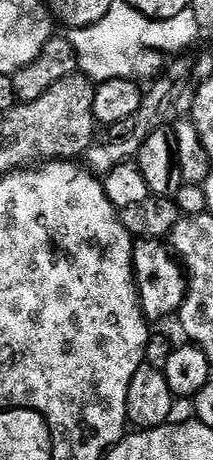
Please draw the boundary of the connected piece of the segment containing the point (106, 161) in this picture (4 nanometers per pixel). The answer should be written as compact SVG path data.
M184 58L173 59L166 68L165 74L160 76L144 93L142 104L139 106L139 111L133 119L132 131L128 134L126 139L115 139L95 143L84 155L85 167L92 171L97 176L109 174L118 164L126 161L133 161L139 157L140 150L145 144L146 140L158 130L169 127L176 119L176 112L178 104L184 94L181 86L187 84L188 80L193 79L194 66L189 60L180 60Z

